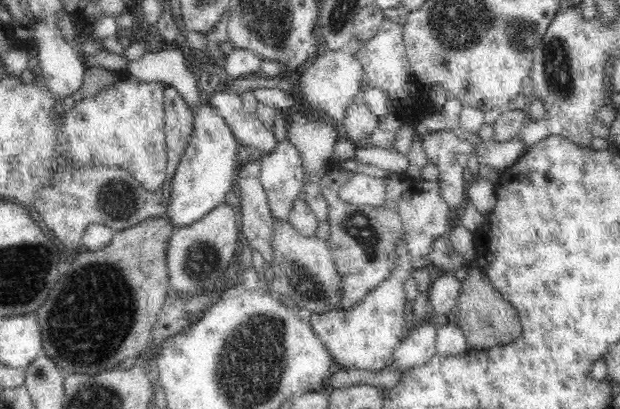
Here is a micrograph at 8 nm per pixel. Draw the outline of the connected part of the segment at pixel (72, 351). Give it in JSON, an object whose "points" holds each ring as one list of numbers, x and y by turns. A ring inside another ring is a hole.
{"points":[[165,215,160,217,148,218,139,222,135,226,130,226,125,230,116,231,113,240,109,243,109,246,101,248,101,250,95,251,76,251,73,253,72,263,69,264,67,274,59,278,55,290,51,290,47,302,37,310,39,312,39,322,41,322,42,332,42,349,48,358,51,358,62,370,67,374,83,374,83,375,95,375,99,374,101,370,115,369,113,366,119,366,121,360,125,358,141,358,150,347,150,334,155,322,157,322,159,314,165,305,167,295,169,293,169,271,167,271,167,246,169,246,169,238,171,234,175,232,177,228,171,223,171,219]]}

